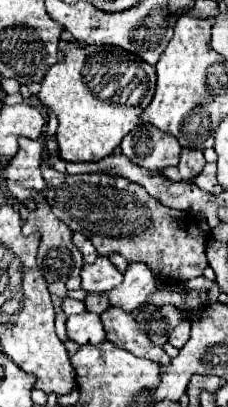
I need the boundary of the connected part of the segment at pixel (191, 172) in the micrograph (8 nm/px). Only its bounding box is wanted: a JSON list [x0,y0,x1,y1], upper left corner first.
[162,147,206,181]

